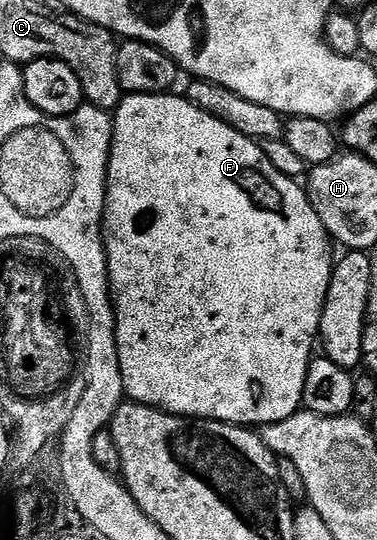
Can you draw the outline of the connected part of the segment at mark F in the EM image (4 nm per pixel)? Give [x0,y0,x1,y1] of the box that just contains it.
[102,92,336,427]

